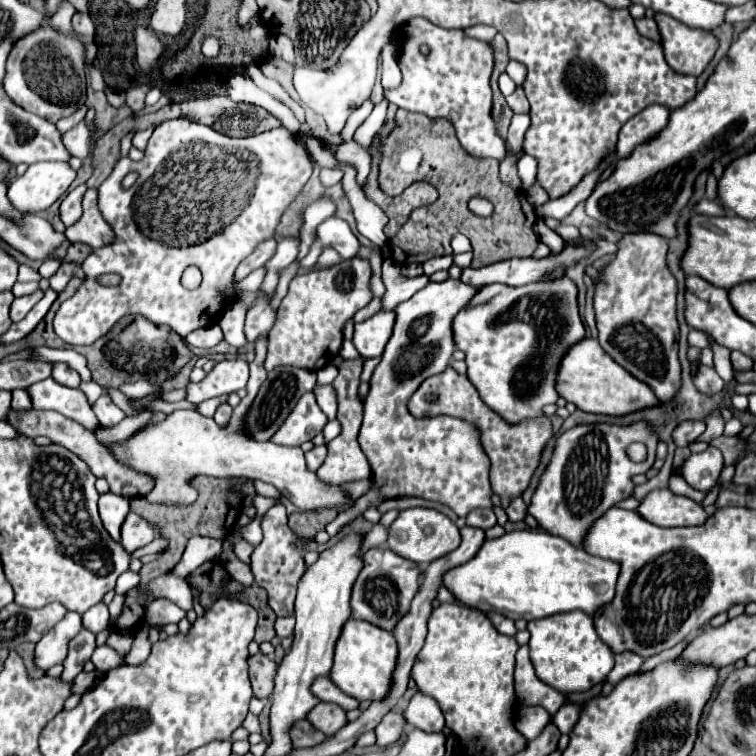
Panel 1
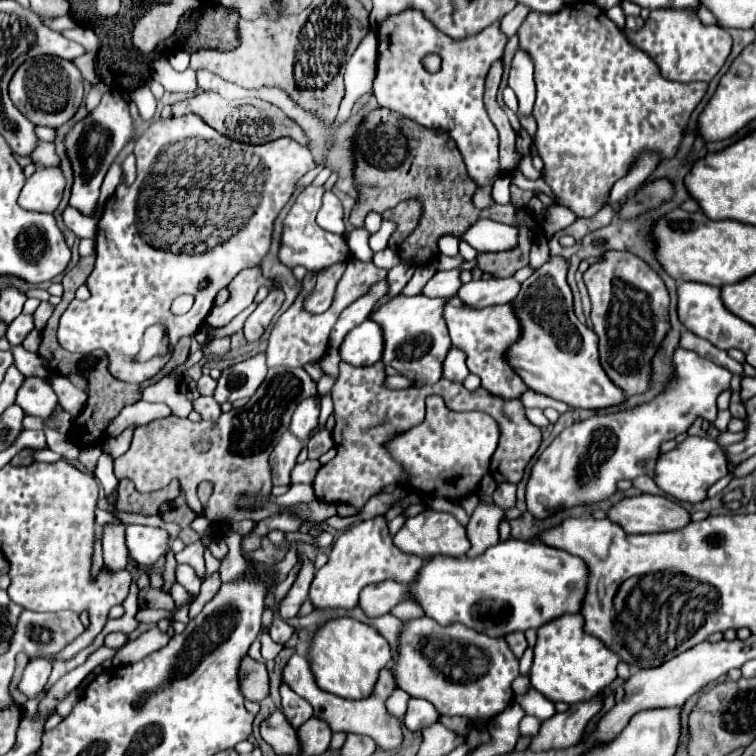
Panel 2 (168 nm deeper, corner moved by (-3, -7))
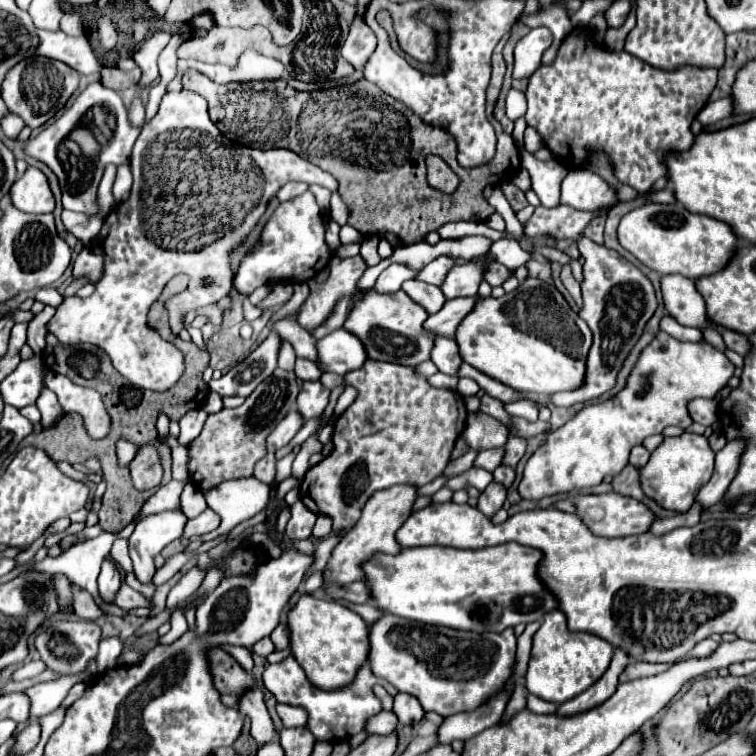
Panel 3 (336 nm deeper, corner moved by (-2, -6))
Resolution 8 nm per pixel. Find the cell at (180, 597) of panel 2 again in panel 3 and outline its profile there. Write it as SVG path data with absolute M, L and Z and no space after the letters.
M120 439L116 444L117 459L120 466L128 465L136 454L136 447L126 439Z

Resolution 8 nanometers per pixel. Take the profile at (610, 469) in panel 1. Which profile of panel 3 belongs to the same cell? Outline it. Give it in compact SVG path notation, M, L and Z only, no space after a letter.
M660 331L642 351L628 385L614 399L584 407L566 425L548 433L546 443L536 449L524 467L524 479L518 487L522 499L538 501L558 493L580 491L600 485L606 475L618 475L628 465L632 447L642 445L654 433L662 433L668 425L690 427L694 421L688 413L688 403L696 397L714 399L732 375L734 365L730 359L706 341L682 343Z

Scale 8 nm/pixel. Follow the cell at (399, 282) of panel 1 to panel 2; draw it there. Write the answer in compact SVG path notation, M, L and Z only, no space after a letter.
M447 270L447 272L437 272L423 288L423 294L429 298L453 298L459 288L461 288L461 272Z

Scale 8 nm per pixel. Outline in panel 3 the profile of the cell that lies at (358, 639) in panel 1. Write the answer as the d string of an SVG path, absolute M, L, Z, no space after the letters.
M302 595L296 607L288 613L292 655L306 671L308 681L324 691L334 691L350 685L358 669L368 661L370 629L360 615L340 603Z

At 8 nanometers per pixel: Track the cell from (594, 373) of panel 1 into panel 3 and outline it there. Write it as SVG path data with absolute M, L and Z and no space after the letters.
M528 277L500 299L480 299L478 307L460 323L456 343L462 359L488 377L524 395L552 395L584 385L592 331L578 319L552 281Z

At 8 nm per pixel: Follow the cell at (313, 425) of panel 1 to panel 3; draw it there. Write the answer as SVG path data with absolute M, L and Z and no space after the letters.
M308 381L302 385L298 395L298 413L308 421L320 417L324 407L328 405L330 391L320 385L320 381Z

